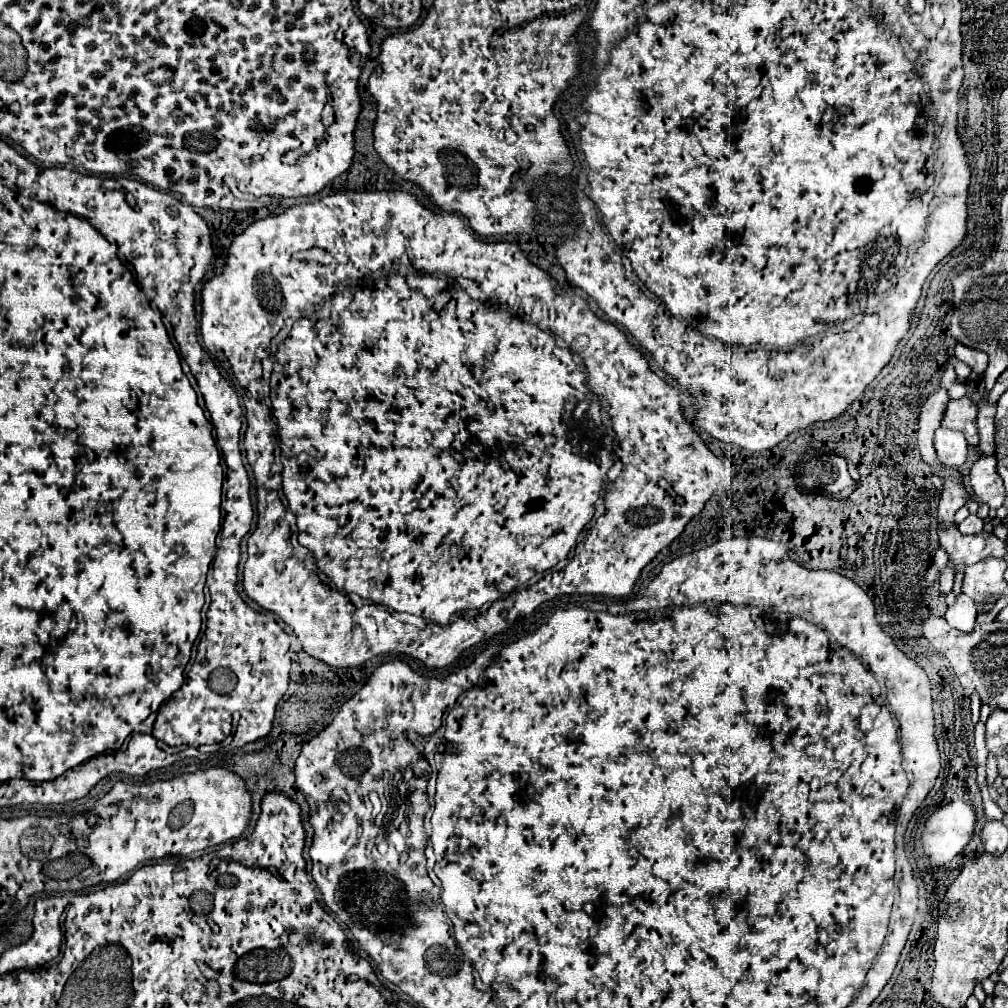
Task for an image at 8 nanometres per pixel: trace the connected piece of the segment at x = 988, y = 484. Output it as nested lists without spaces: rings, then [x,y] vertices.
[[[980,456],[970,470],[970,486],[978,502],[990,508],[1000,508],[1004,504],[1004,484],[996,472],[996,456]]]

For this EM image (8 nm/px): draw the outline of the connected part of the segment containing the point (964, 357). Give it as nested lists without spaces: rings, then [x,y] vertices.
[[[958,344],[958,346],[954,348],[954,356],[956,356],[958,360],[962,360],[964,364],[968,364],[980,378],[984,376],[984,368],[988,366],[988,356],[986,356],[984,352]]]

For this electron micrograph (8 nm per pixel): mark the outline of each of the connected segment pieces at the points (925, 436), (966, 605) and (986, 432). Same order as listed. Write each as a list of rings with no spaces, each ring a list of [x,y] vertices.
[[[938,388],[938,392],[926,400],[926,404],[922,406],[922,412],[920,412],[918,446],[920,446],[924,462],[930,466],[944,466],[944,464],[940,464],[940,460],[936,456],[932,436],[934,436],[934,430],[942,424],[946,404],[948,404],[948,394],[944,388]]]
[[[960,594],[956,598],[956,602],[948,606],[946,620],[954,628],[958,628],[958,630],[972,630],[974,624],[976,624],[976,608],[974,608],[974,602],[966,594]]]
[[[982,400],[980,410],[978,410],[978,434],[980,434],[980,452],[982,454],[992,454],[994,452],[994,436],[996,436],[996,426],[994,426],[994,416],[996,416],[996,404],[988,404],[988,400]]]

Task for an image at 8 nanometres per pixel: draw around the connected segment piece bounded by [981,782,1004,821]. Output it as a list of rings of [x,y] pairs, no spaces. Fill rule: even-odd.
[[[986,782],[981,788],[981,796],[984,804],[985,816],[990,820],[1002,821],[1004,813],[990,797]]]

